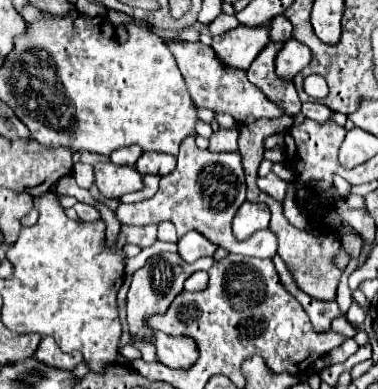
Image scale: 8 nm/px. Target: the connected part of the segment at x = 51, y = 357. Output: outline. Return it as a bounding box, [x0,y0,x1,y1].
[35,337,83,371]

